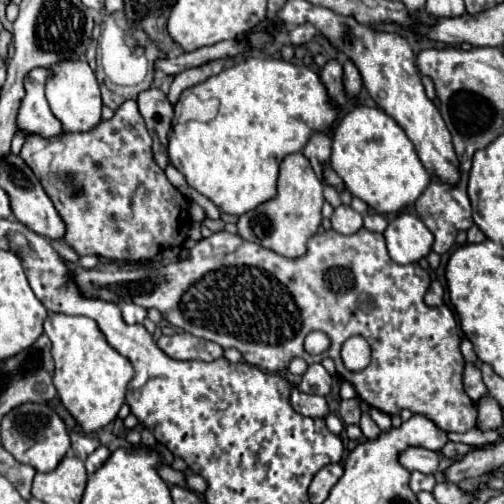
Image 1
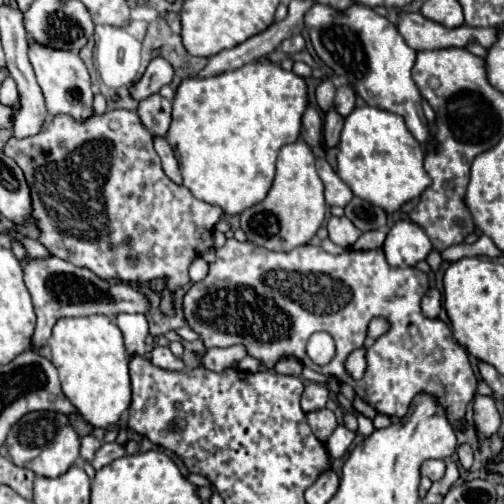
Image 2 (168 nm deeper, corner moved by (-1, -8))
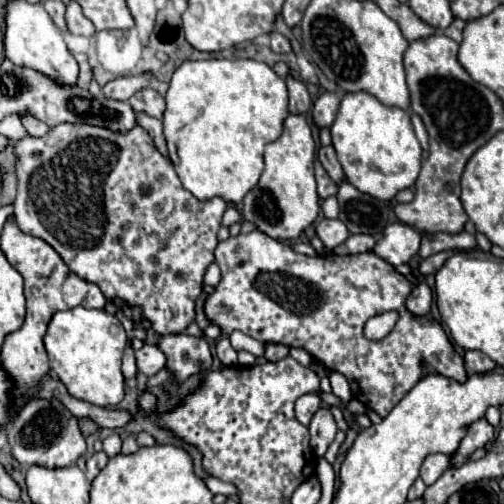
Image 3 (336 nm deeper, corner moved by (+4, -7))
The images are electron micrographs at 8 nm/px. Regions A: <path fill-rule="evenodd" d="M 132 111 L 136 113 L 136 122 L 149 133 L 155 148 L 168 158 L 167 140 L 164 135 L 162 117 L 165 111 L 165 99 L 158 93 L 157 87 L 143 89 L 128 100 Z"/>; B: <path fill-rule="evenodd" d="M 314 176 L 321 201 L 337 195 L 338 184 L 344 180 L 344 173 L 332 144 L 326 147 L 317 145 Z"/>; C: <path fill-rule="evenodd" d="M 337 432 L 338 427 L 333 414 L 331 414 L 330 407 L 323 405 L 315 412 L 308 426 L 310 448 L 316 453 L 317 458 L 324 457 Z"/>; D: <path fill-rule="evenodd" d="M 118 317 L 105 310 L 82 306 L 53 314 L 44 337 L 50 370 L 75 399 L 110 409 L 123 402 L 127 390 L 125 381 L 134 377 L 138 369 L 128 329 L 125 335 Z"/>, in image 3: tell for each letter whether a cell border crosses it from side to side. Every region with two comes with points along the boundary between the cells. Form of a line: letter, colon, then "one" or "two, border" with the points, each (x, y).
A: two, border (136, 114), (145, 113), (161, 119)
B: two, border (316, 160), (326, 172), (337, 184)
C: one
D: two, border (128, 340), (121, 358), (121, 372), (126, 378)

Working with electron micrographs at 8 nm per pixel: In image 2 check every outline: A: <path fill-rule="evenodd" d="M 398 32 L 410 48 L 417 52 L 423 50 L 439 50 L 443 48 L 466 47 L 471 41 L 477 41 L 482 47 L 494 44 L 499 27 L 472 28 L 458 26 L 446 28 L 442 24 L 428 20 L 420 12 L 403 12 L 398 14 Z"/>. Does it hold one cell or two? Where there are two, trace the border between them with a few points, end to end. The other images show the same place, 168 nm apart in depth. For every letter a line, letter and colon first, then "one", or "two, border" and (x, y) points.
A: one

